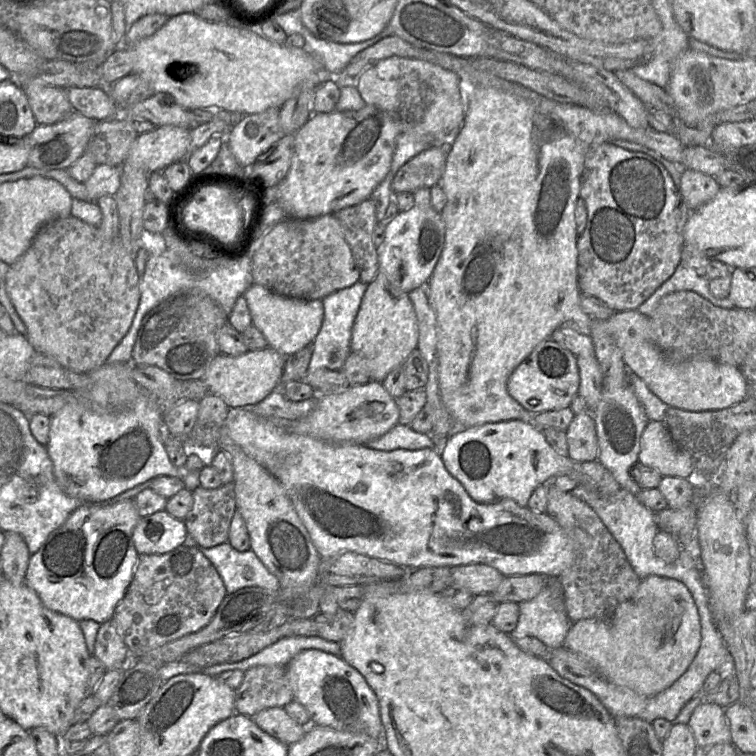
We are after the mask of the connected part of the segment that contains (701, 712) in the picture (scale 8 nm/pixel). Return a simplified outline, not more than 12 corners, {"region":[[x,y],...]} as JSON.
{"region":[[700,703],[687,725],[698,748],[731,742],[725,709]]}

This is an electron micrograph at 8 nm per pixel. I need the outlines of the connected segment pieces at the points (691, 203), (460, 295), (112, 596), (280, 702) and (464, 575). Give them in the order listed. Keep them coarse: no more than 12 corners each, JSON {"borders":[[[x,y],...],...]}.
{"borders":[[[682,169],[678,190],[690,212],[714,199],[715,176]],[[472,86],[427,283],[449,436],[580,305],[590,147]],[[132,499],[85,504],[30,556],[49,610],[113,618],[139,560]],[[255,666],[236,690],[236,713],[253,717],[294,696],[287,666]],[[487,564],[451,567],[453,585],[492,594],[504,575]]]}

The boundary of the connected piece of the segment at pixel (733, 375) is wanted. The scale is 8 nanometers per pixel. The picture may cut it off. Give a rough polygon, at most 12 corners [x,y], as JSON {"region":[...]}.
{"region":[[649,316],[594,324],[627,369],[669,407],[720,410],[747,398],[737,367],[668,359]]}

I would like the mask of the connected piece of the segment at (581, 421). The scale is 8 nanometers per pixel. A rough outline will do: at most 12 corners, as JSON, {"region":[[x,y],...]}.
{"region":[[591,412],[575,415],[565,433],[567,457],[597,461]]}

